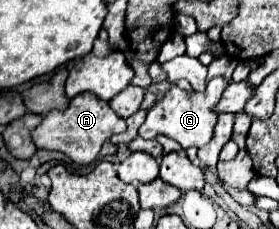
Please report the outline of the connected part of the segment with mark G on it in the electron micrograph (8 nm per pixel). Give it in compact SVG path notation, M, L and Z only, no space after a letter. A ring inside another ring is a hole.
M213 78L209 84L207 84L207 90L201 92L201 94L185 94L183 90L179 90L177 86L173 86L173 90L169 90L167 96L159 98L153 108L147 112L147 120L145 124L139 128L139 136L141 138L155 138L157 134L165 134L173 140L177 140L181 144L181 148L189 148L189 146L195 146L195 148L201 148L205 146L211 136L213 136L213 128L217 124L217 118L219 118L219 112L215 110L215 106L219 104L221 100L221 92L225 90L227 86L227 80L223 78Z

